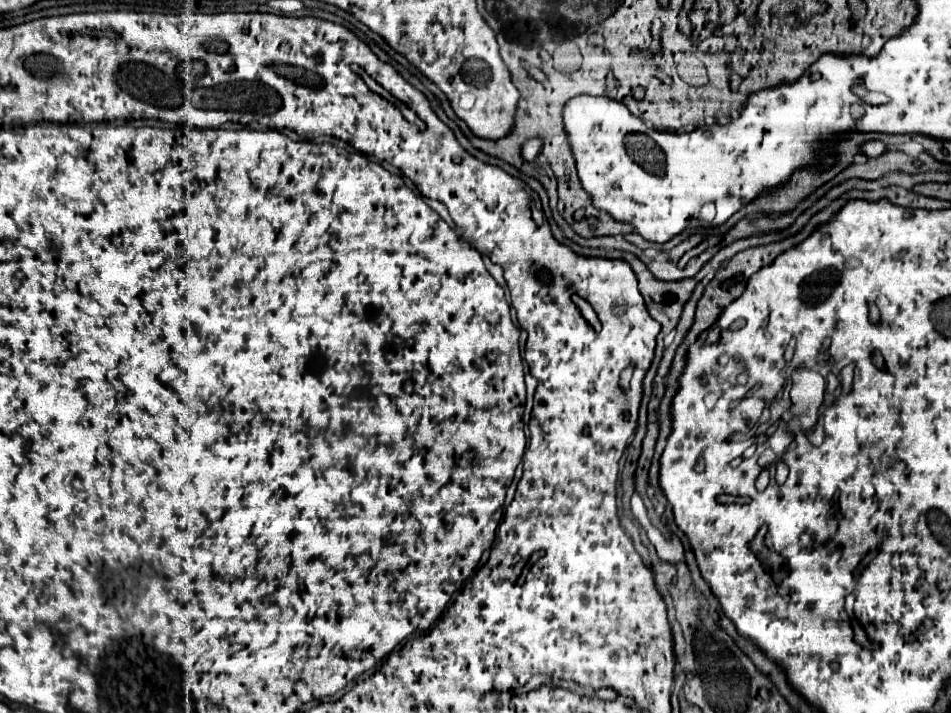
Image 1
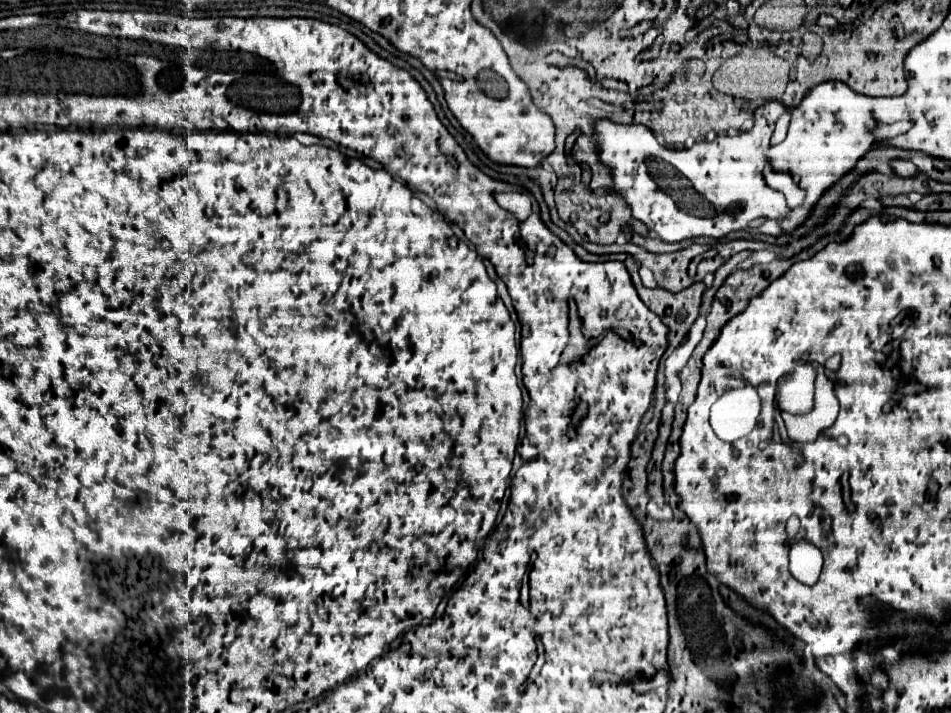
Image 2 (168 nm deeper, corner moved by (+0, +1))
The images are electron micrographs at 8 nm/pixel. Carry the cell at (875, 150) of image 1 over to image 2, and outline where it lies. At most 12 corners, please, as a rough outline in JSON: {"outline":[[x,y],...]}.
{"outline":[[893,158],[889,164],[899,176],[915,176],[911,160]]}

